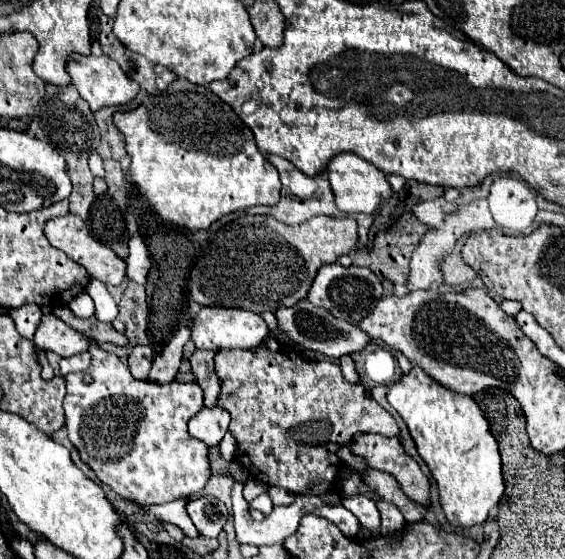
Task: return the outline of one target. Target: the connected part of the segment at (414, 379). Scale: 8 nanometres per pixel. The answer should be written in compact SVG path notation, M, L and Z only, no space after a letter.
M417 365L389 387L387 401L405 419L419 455L437 479L445 517L461 527L485 523L503 497L505 485L499 447L477 401L469 395L449 391Z

